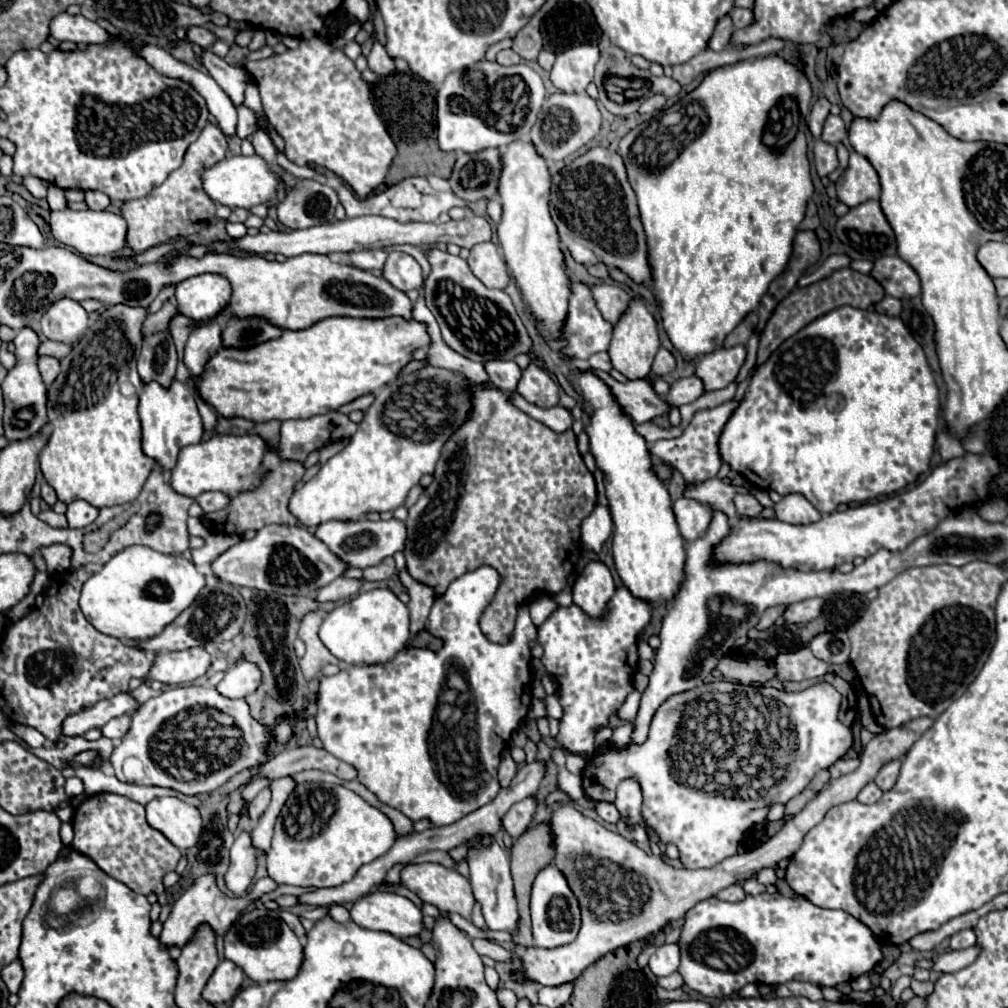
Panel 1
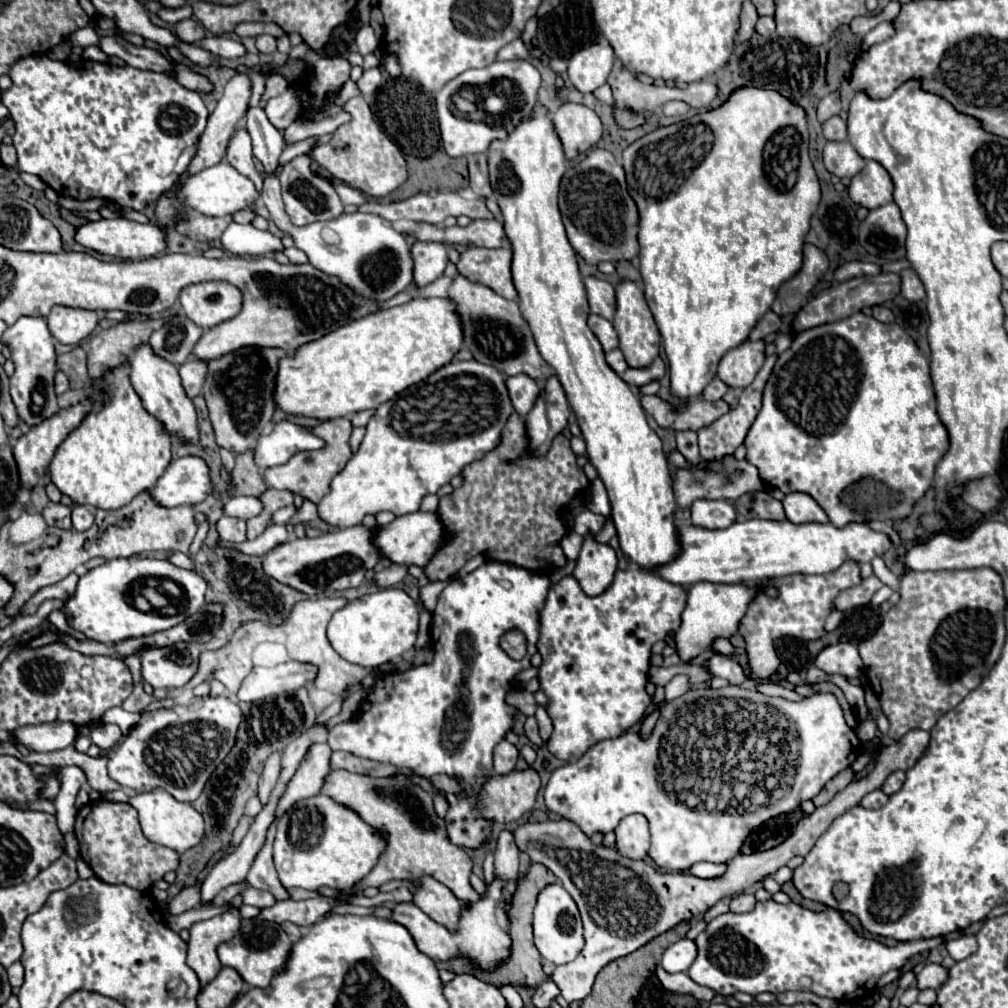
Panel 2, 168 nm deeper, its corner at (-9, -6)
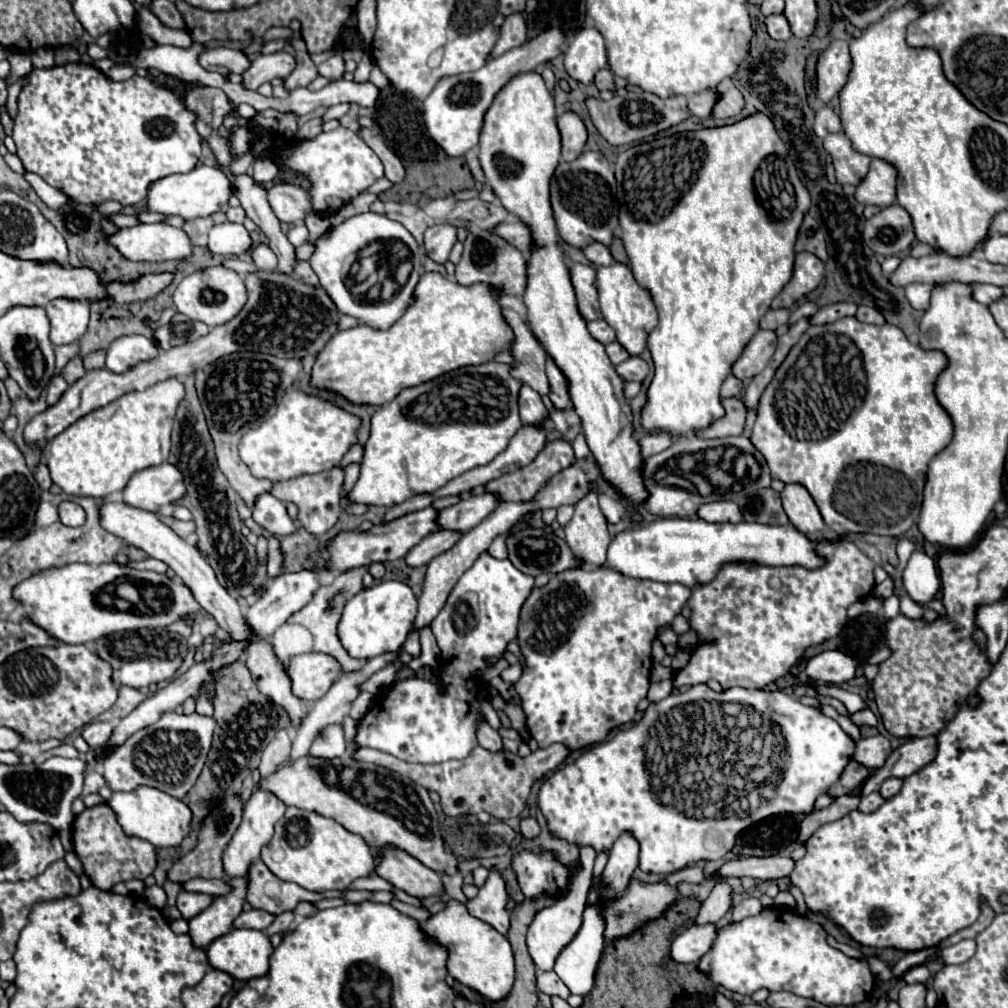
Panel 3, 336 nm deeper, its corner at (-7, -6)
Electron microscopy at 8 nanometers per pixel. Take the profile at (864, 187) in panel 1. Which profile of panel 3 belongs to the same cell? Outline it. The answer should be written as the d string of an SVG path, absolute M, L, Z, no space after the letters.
M873 158L867 176L861 180L861 184L855 190L855 200L861 204L873 204L879 208L891 206L895 202L895 182L897 172L891 164Z

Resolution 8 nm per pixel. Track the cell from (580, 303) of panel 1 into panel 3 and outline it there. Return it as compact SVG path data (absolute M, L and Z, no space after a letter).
M605 320L589 322L589 324L587 324L587 328L589 328L591 336L593 336L597 342L601 342L603 346L607 346L607 344L615 342L615 330L613 330Z

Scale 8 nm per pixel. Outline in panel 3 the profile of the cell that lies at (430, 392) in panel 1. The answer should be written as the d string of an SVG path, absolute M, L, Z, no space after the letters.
M485 362L479 366L463 366L439 376L437 380L401 390L391 402L379 406L371 416L371 432L365 442L361 474L355 486L347 492L349 504L391 508L417 494L433 494L459 474L465 474L475 466L489 464L507 448L517 428L523 426L517 412L519 388L521 382L509 374L507 364Z

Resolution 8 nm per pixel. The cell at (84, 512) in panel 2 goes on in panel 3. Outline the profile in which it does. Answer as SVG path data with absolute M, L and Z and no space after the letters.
M73 502L59 504L59 520L65 526L83 526L85 524L85 510Z

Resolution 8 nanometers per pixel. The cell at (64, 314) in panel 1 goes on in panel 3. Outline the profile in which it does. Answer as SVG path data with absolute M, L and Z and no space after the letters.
M57 298L47 306L47 318L51 322L51 342L71 344L87 332L89 324L89 304L79 300Z

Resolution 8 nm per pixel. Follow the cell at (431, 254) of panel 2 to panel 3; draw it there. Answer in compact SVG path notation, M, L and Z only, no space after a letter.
M437 224L427 228L423 240L423 252L437 264L447 262L449 252L457 240L457 230L451 224Z

